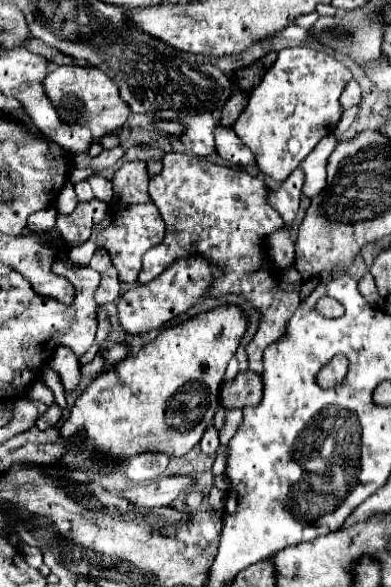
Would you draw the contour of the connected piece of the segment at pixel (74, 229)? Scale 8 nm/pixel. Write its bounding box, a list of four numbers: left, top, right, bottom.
[56,198,110,246]

